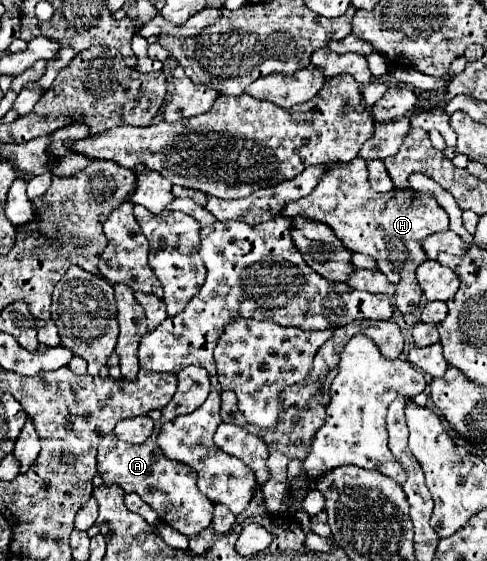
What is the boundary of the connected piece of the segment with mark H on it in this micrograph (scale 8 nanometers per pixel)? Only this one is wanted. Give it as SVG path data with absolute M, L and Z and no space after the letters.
M361 158L331 164L327 168L327 174L319 178L315 190L309 196L303 196L303 200L287 204L281 216L303 216L307 220L323 222L335 232L345 248L375 256L377 268L397 286L397 294L393 296L393 300L403 314L415 312L423 294L415 278L417 266L427 260L421 246L423 238L435 232L449 230L449 216L431 194L421 194L411 188L395 188L385 194L375 192L369 186L367 166Z

